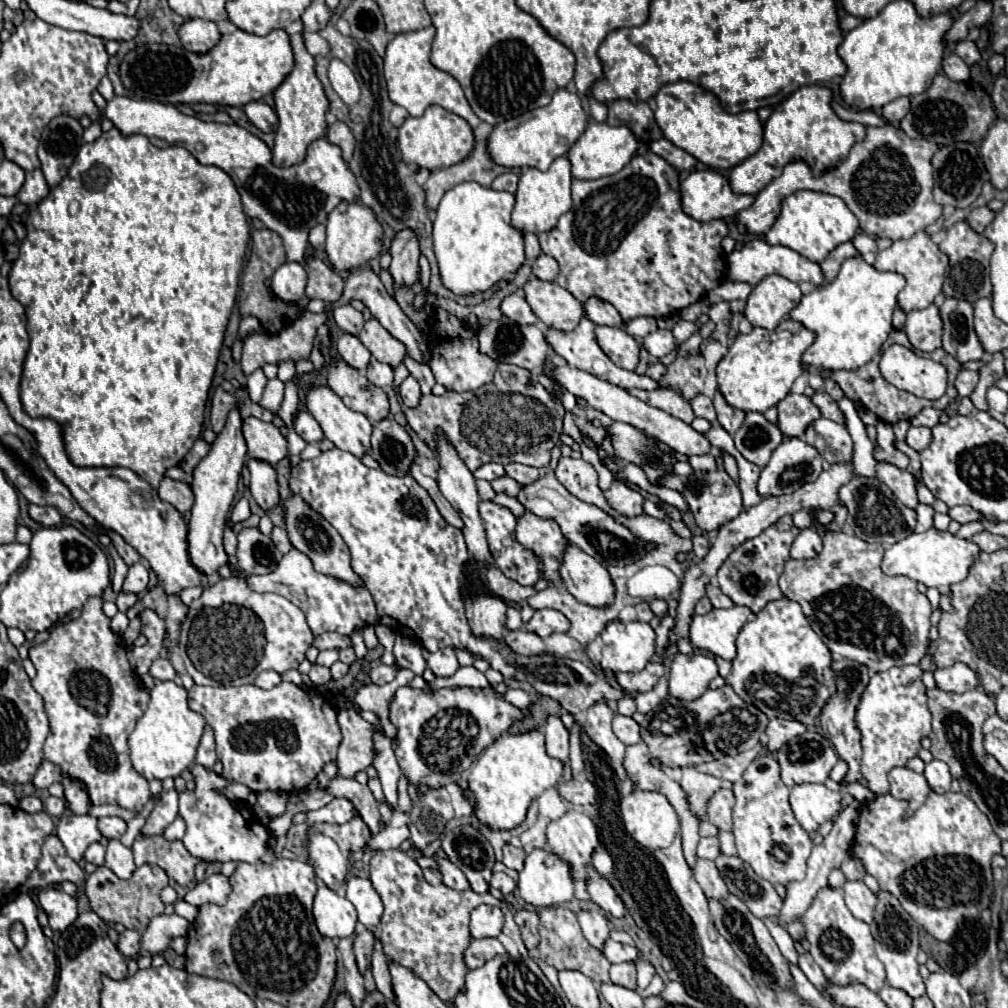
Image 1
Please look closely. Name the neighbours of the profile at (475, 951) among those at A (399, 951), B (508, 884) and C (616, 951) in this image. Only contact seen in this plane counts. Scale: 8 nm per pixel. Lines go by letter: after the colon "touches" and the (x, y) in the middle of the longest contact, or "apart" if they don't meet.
A: touches (464, 953)
B: apart
C: apart

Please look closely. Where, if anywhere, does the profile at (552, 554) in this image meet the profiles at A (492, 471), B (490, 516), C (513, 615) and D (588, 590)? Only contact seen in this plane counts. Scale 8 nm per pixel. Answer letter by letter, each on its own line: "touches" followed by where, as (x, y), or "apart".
A: apart
B: touches (527, 548)
C: apart
D: touches (561, 564)

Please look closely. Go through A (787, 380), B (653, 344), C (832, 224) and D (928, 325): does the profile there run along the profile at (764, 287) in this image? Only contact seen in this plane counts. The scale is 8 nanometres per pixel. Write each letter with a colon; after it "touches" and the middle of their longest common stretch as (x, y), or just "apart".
A: touches (774, 327)
B: apart
C: apart
D: apart

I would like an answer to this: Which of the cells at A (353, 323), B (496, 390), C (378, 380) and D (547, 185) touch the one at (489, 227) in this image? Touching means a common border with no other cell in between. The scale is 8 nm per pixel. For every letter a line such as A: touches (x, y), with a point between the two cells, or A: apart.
A: apart
B: apart
C: apart
D: touches (510, 217)

